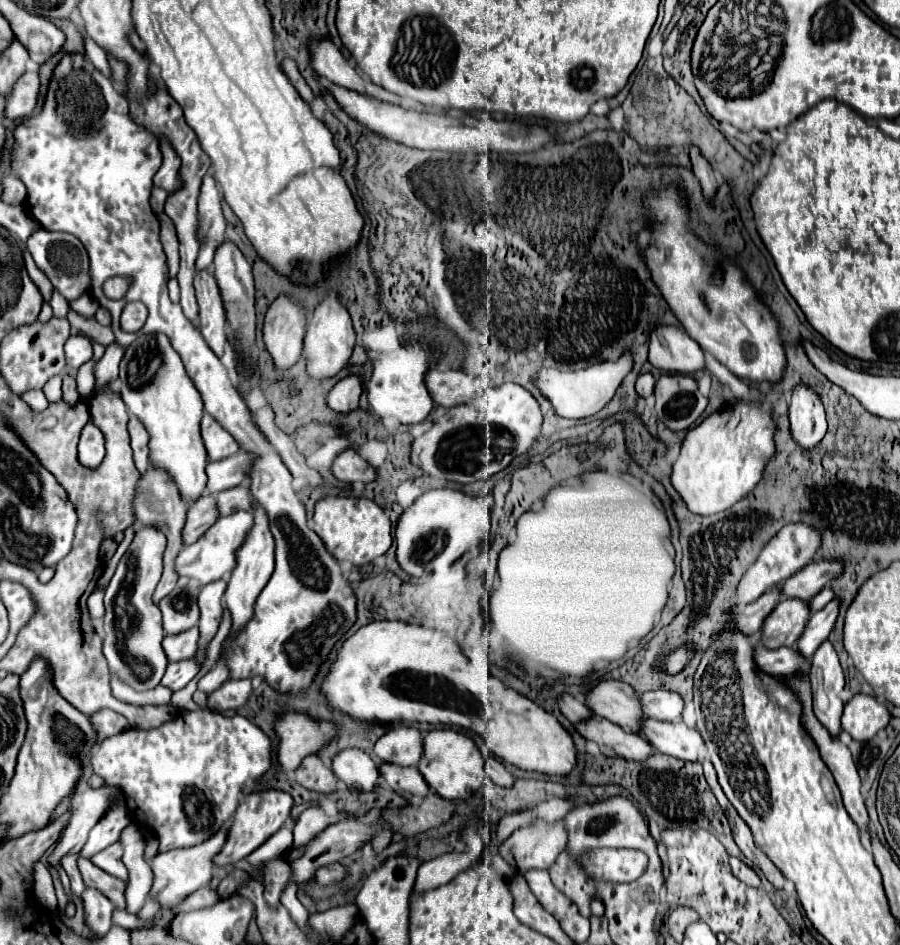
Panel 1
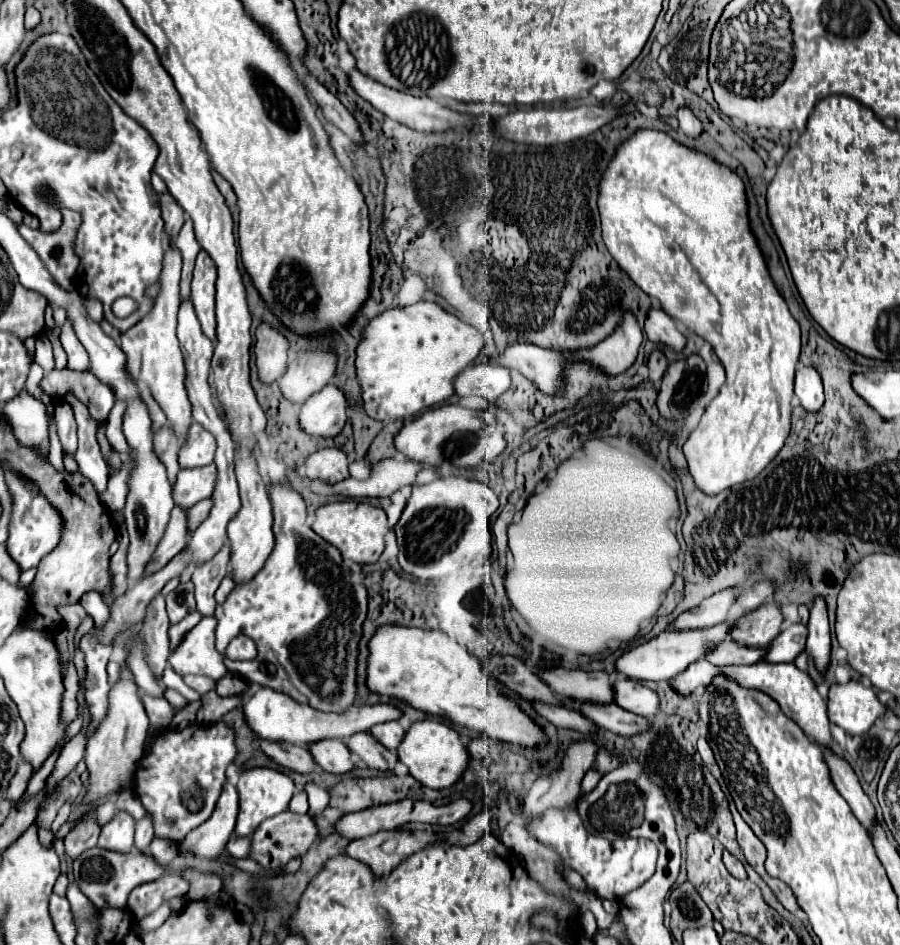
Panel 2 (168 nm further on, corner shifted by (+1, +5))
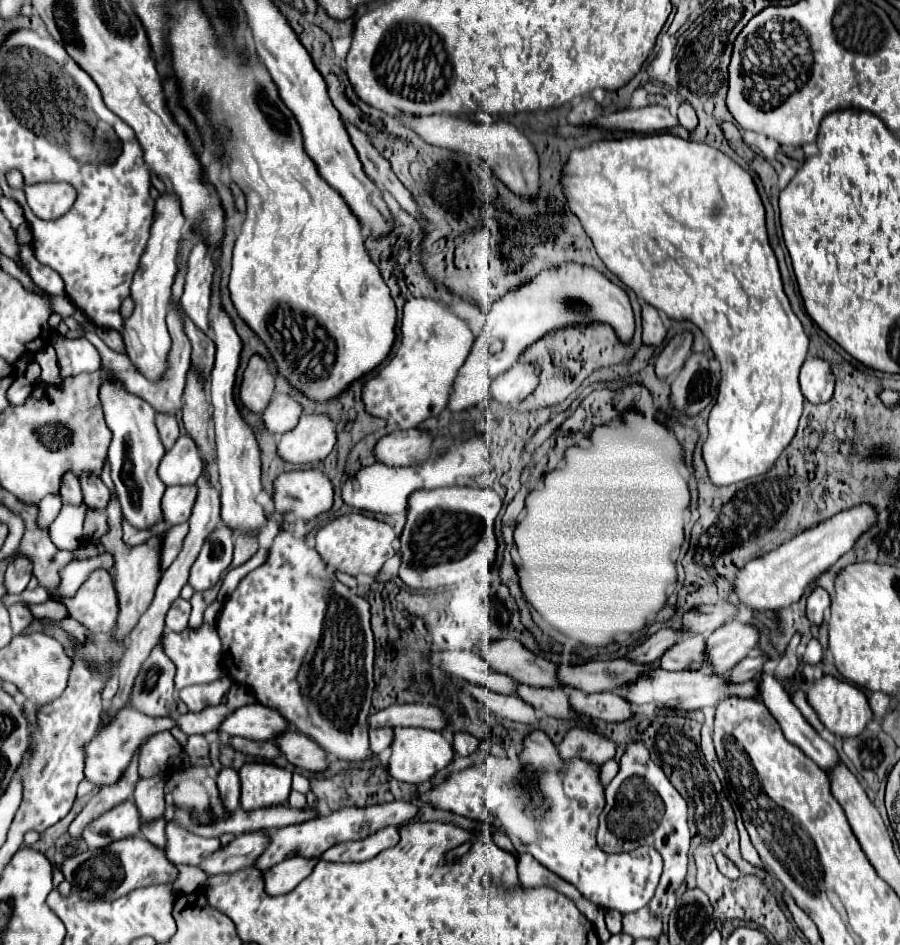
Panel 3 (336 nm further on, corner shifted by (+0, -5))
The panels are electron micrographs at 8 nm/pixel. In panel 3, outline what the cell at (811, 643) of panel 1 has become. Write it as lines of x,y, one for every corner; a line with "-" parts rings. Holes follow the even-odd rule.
757,655
757,657
745,657
737,667
735,673
729,675
733,683
745,683
753,677
759,677
763,673
763,665
769,661
767,655

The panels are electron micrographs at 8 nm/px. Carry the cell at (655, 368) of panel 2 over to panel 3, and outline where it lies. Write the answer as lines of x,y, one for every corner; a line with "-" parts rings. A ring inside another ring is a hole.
679,333
665,345
655,361
655,373
659,379
671,379
683,367
685,359
691,355
691,341
691,333

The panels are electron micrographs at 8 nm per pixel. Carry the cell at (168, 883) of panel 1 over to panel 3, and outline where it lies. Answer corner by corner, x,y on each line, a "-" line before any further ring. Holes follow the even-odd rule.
223,767
217,775
217,787
219,787
221,801
225,805
225,811
233,813
235,809
239,809
239,777
237,777
237,771

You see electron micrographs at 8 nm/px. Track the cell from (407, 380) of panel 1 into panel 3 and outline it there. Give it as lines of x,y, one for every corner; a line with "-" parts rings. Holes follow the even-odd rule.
409,299
401,317
401,345
379,371
365,381
361,399
373,417
393,421
399,429
417,427
447,409
451,385
475,345
469,325
433,299

